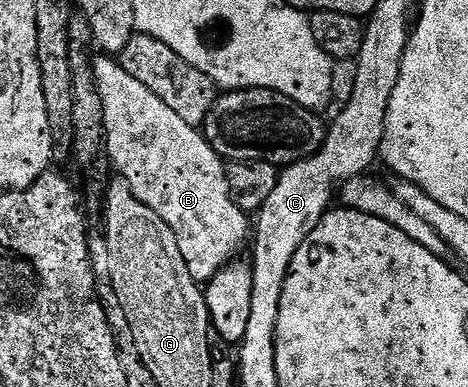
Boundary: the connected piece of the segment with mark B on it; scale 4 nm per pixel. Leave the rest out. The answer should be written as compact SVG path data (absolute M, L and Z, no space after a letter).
M110 55L95 56L92 61L94 78L98 84L100 91L100 99L104 103L104 119L102 120L102 128L104 130L104 153L114 164L114 169L119 178L125 181L127 188L130 189L132 195L144 203L148 207L152 207L152 211L156 211L156 215L160 215L160 219L164 219L164 223L168 223L168 227L172 227L172 235L176 235L176 239L180 243L180 255L184 255L184 263L188 267L188 275L192 275L192 279L199 283L209 283L213 277L223 269L224 266L230 264L234 253L242 244L247 244L248 238L252 233L251 218L240 207L236 207L236 203L232 203L230 192L228 191L228 183L226 179L226 165L223 158L218 156L218 152L206 142L205 136L195 126L184 123L184 119L180 119L180 115L176 115L176 111L172 111L172 107L168 107L168 103L160 103L160 99L156 99L156 95L152 95L152 91L148 91L148 87L144 87L144 83L137 82L132 79L132 75L128 75L128 71L124 71L122 65Z

